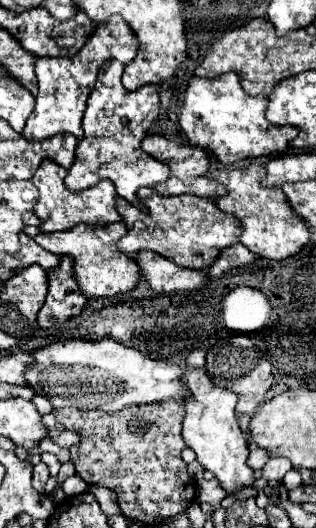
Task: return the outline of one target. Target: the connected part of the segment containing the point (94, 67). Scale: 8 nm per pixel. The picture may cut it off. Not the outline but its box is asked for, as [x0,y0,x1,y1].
[22,16,138,142]

